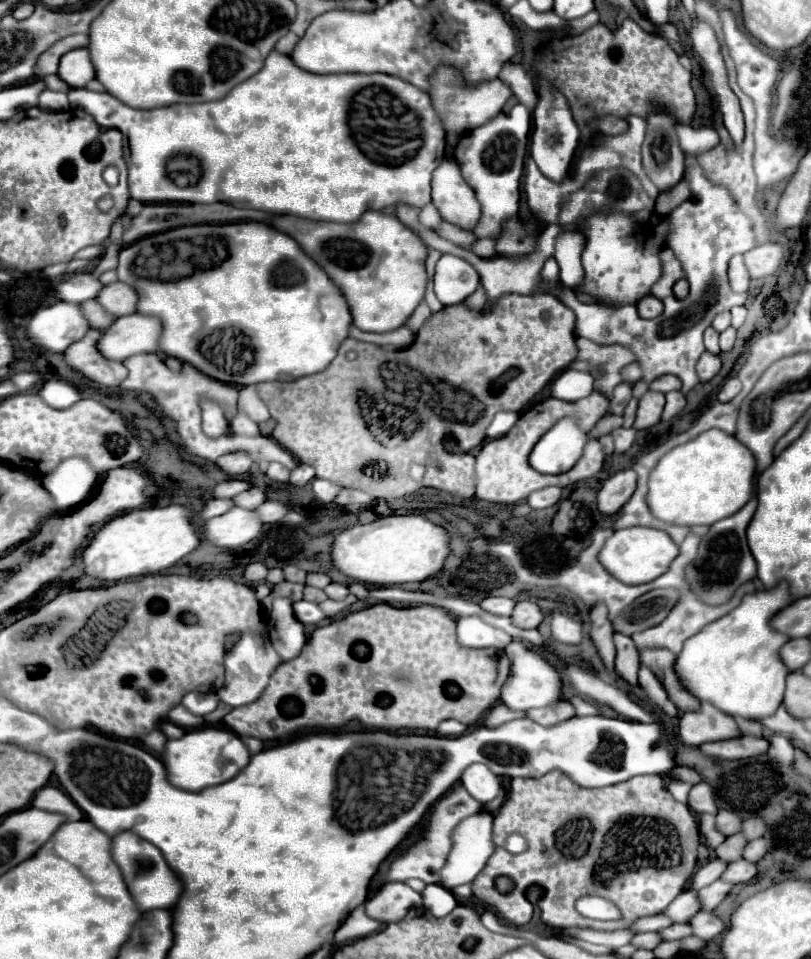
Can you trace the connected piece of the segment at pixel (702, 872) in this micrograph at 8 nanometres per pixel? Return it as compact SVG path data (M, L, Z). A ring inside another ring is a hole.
M714 858L714 860L710 860L708 864L704 864L704 866L692 876L692 882L690 882L692 890L700 890L700 888L704 888L706 884L712 884L714 880L718 880L718 878L722 876L722 872L726 870L726 866L728 866L728 862L722 862L720 858Z

